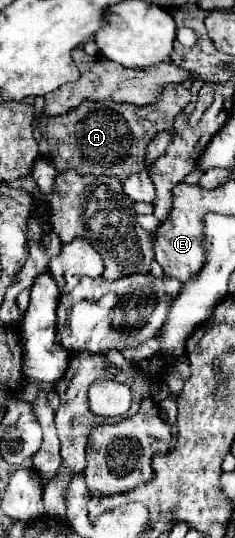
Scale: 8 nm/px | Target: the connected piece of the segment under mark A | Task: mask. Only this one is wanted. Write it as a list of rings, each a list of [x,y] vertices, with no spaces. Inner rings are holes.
[[[167,85],[163,95],[145,107],[135,107],[131,103],[115,103],[115,101],[83,101],[79,107],[71,109],[65,115],[47,117],[43,125],[43,135],[49,143],[49,153],[55,161],[59,173],[63,171],[79,171],[81,175],[115,175],[117,179],[125,179],[131,173],[137,173],[145,167],[145,149],[153,141],[153,137],[161,131],[167,131],[175,117],[187,107],[191,101],[191,91],[183,85]]]

